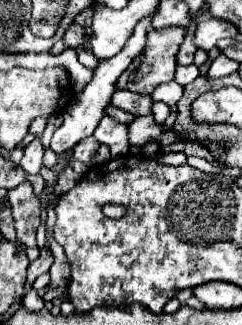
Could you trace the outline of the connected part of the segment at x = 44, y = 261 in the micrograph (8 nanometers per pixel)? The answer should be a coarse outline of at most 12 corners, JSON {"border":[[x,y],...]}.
{"border":[[41,249],[41,257],[27,269],[25,291],[31,289],[35,277],[49,271],[53,263],[51,251]]}

